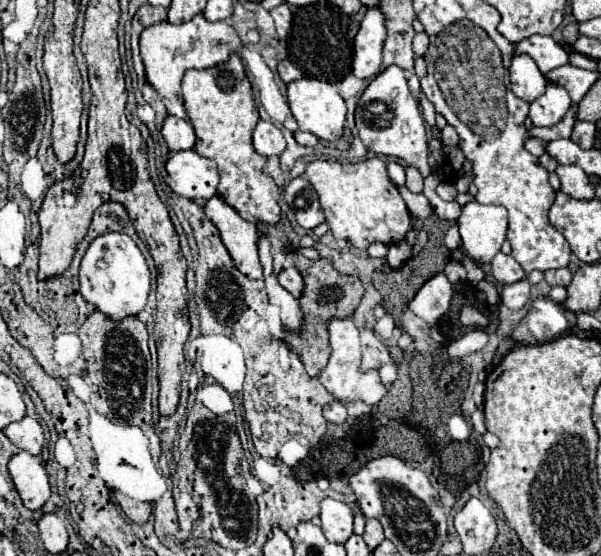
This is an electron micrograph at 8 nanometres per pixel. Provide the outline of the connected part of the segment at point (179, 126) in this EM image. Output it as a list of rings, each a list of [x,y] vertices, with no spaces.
[[[167,116],[163,122],[163,128],[161,128],[161,134],[165,138],[165,144],[173,152],[191,150],[195,146],[195,130],[187,120]]]

